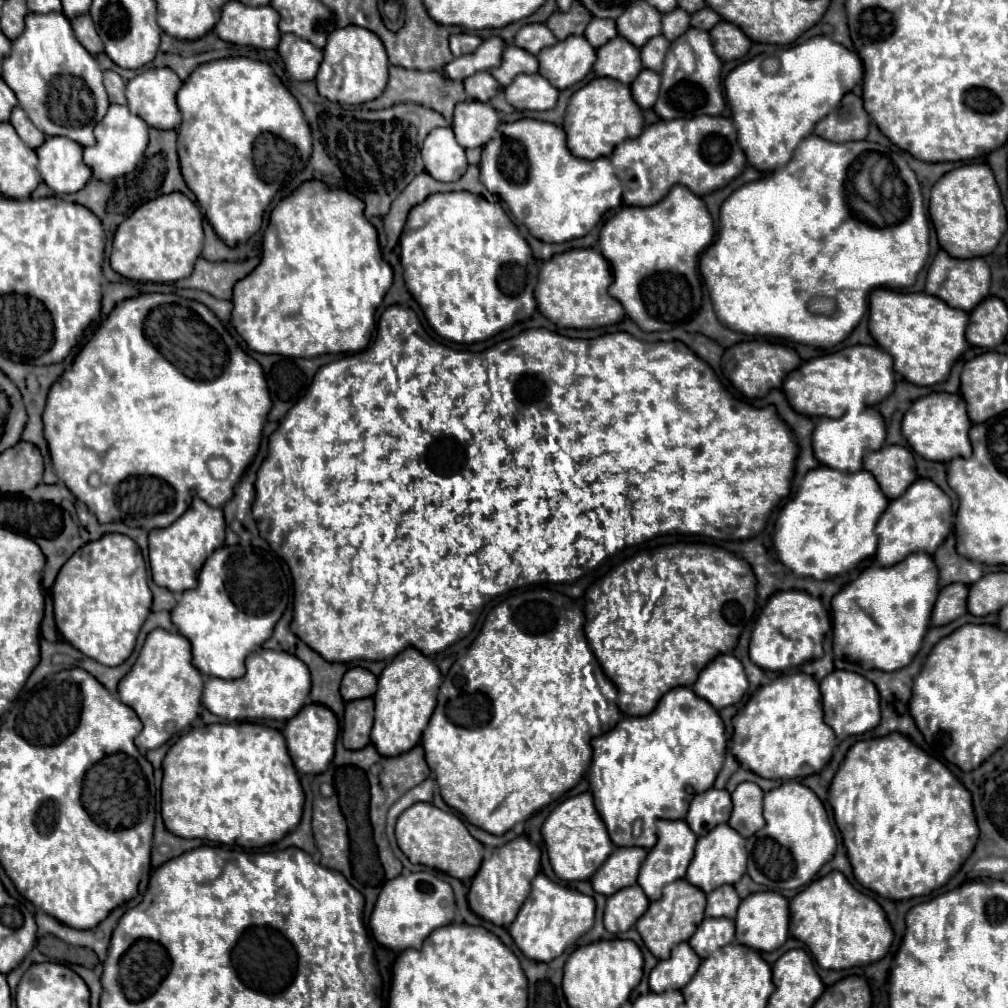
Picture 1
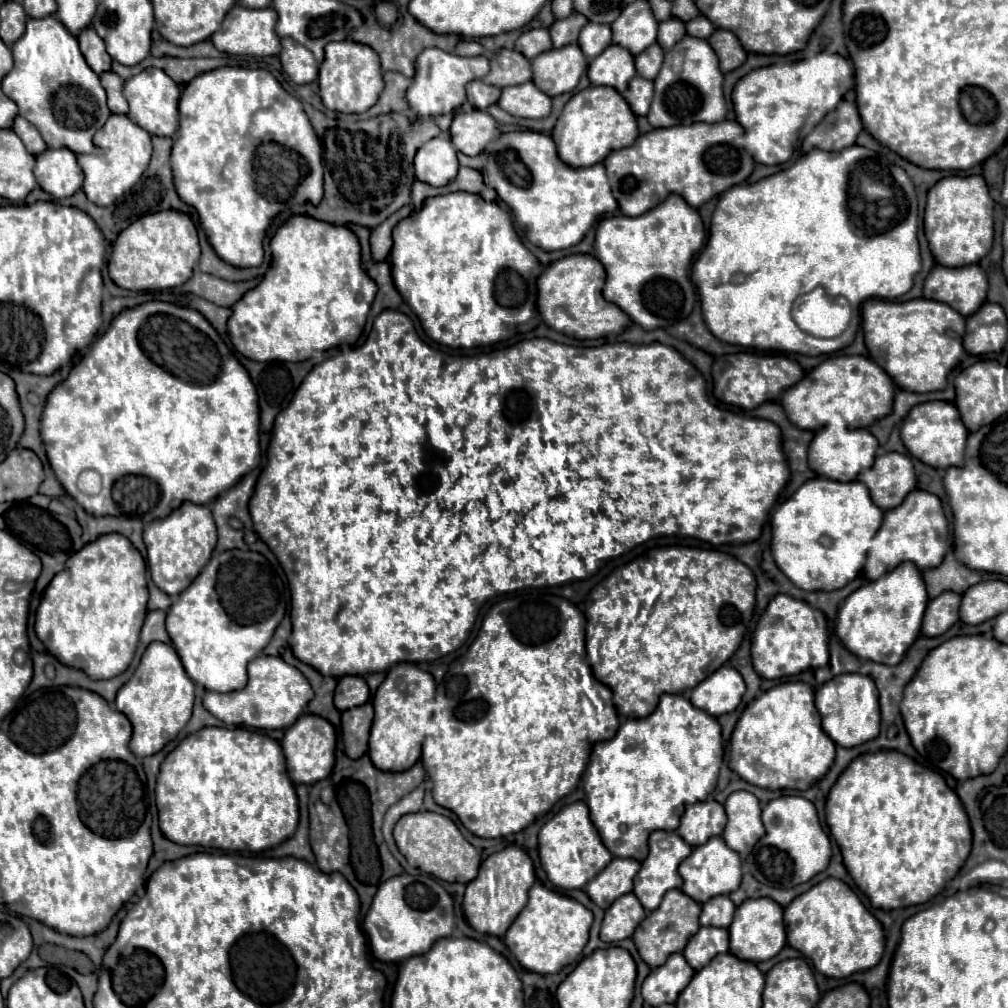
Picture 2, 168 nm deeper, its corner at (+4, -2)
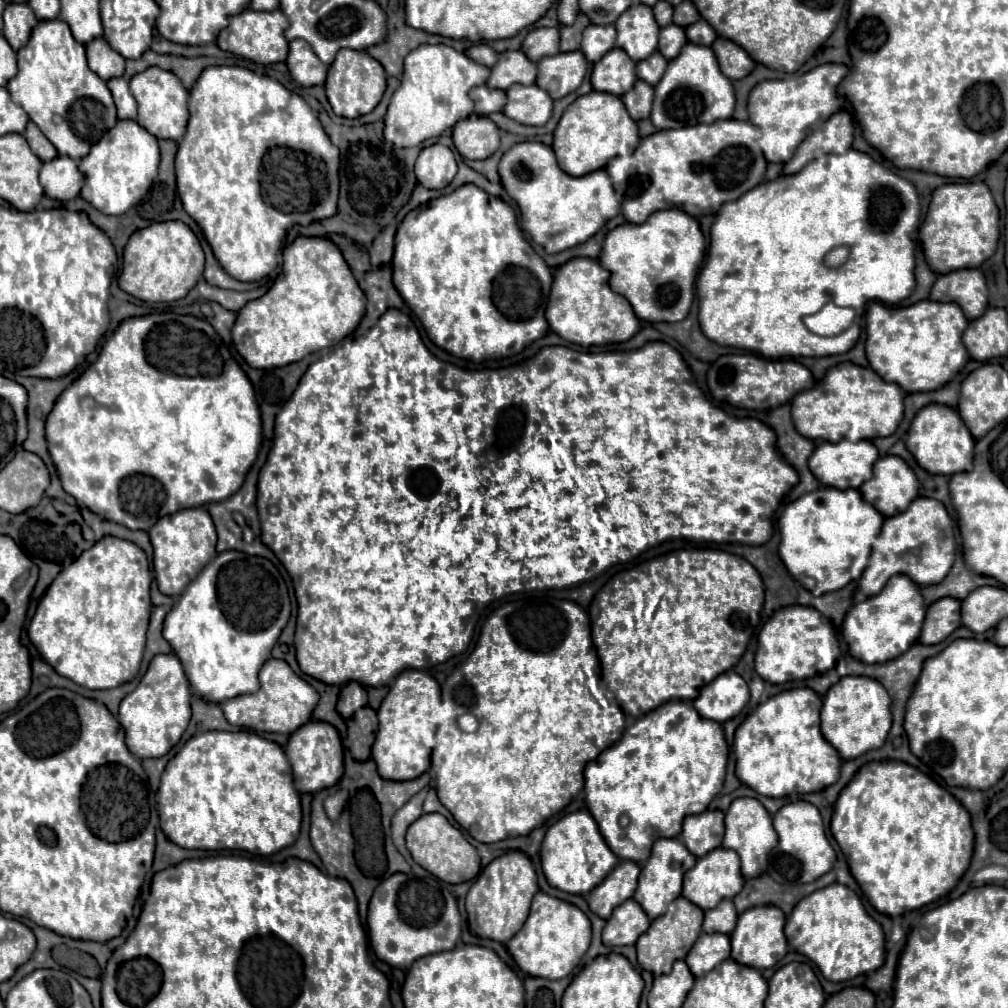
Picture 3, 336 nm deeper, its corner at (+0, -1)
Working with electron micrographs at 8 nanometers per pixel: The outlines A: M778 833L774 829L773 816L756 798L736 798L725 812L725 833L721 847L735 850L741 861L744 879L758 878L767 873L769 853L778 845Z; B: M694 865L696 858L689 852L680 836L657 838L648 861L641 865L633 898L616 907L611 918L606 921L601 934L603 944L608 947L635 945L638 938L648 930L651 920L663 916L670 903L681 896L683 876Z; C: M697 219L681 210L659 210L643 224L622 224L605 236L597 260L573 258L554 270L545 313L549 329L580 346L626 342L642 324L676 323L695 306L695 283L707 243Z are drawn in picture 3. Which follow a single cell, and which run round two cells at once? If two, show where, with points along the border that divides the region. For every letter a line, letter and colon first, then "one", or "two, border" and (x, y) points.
A: one
B: two, border (632, 899), (641, 907), (650, 920)
C: two, border (597, 260), (609, 273), (608, 285), (624, 296), (642, 323)

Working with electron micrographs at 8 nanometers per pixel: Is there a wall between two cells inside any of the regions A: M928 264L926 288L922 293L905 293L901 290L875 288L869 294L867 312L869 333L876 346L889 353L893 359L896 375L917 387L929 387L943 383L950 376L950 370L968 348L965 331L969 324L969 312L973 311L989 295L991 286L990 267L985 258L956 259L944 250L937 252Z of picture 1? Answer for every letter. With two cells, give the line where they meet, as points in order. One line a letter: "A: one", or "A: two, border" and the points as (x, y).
A: two, border (924, 292), (935, 295), (953, 307), (961, 308), (968, 313)

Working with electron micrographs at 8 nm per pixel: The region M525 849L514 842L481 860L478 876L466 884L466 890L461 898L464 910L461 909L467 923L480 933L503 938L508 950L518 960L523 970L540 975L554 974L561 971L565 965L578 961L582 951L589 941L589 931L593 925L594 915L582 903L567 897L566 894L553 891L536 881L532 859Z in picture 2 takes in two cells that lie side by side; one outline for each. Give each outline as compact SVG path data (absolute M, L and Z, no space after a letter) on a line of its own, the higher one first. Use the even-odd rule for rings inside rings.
M514 842L481 860L478 876L466 884L461 898L464 910L461 909L467 923L480 933L503 938L510 925L528 902L528 893L536 882L532 859L525 849Z
M536 881L529 889L525 907L503 935L503 943L523 970L545 976L554 974L582 957L582 951L589 941L593 920L592 911L582 903Z

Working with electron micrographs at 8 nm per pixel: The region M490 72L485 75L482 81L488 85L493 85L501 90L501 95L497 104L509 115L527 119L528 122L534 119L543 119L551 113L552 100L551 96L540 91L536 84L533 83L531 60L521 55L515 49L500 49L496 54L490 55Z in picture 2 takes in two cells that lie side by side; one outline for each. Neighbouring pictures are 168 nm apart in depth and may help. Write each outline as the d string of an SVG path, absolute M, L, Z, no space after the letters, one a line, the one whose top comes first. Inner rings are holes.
M500 49L490 55L490 72L482 81L500 90L512 85L526 83L533 78L531 60L521 55L515 49Z
M533 81L512 85L501 89L501 95L497 104L509 115L527 119L543 119L551 113L551 96L540 91Z

